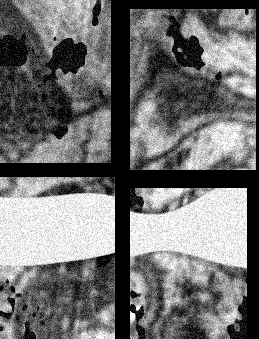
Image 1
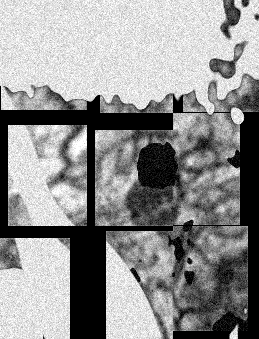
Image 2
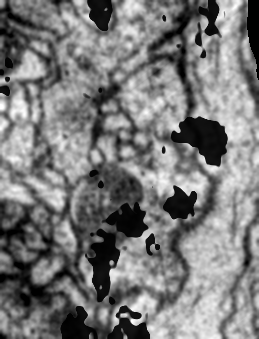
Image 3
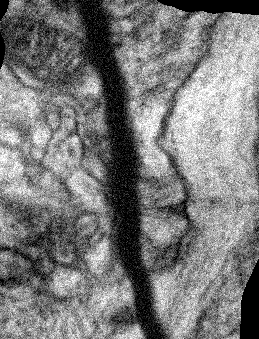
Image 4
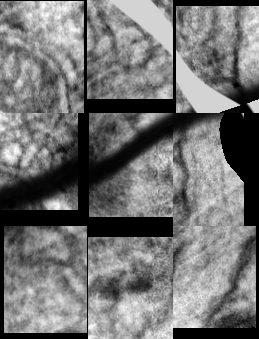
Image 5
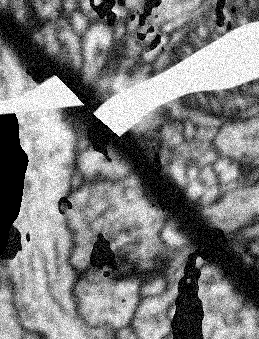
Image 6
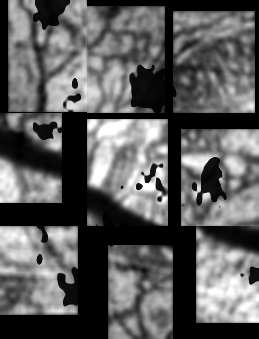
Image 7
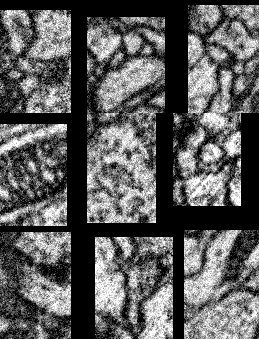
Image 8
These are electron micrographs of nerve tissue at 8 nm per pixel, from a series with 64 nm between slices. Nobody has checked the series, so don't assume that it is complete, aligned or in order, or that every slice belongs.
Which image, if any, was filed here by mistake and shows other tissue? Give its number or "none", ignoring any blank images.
1

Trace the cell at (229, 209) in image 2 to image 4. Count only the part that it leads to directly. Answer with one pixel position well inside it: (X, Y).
(62, 252)

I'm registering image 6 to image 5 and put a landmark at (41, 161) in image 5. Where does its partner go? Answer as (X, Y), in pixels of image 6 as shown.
(195, 172)

